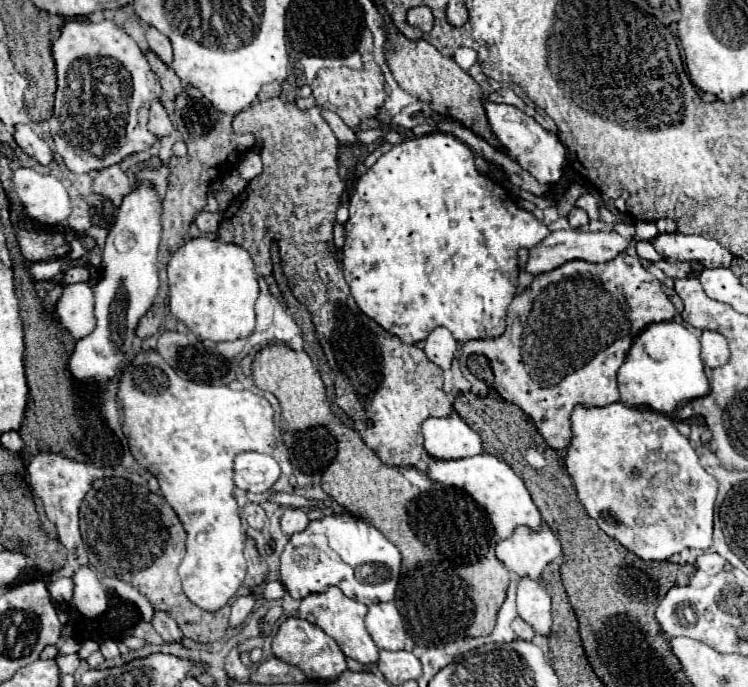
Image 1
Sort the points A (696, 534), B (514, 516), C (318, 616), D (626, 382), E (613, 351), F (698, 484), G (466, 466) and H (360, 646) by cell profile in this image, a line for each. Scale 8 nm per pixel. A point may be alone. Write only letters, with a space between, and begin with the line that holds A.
A F
B G
C H
D
E

